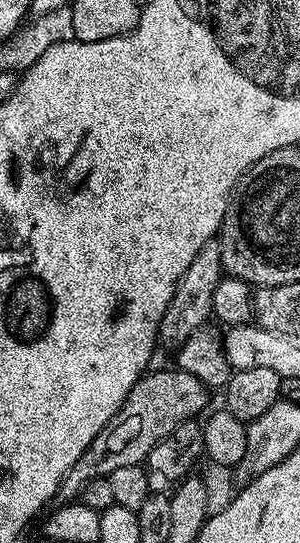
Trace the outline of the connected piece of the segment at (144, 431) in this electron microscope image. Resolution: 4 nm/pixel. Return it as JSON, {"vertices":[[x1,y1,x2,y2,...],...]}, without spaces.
{"vertices":[[171,369,171,371,154,371,143,374,135,387,128,393,124,405,115,415,113,423,102,431,92,441,92,445,80,457,76,475,91,481,108,477,125,466,145,464,150,458,152,449,160,441,164,441,183,423,191,422,206,407,208,388,192,373]]}

